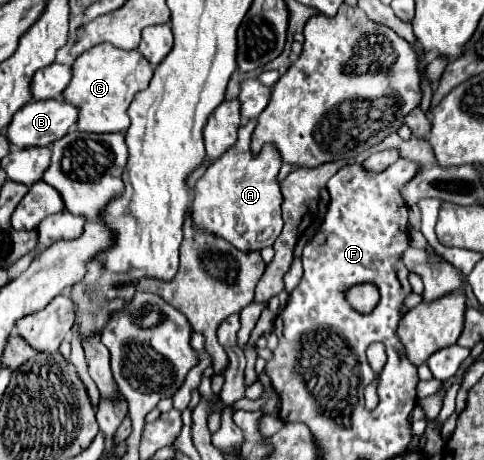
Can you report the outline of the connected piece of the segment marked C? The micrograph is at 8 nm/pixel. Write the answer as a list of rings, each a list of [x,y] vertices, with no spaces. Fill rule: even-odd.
[[[102,43],[74,61],[74,75],[70,85],[64,89],[64,99],[80,109],[80,119],[76,127],[88,133],[126,133],[130,119],[126,109],[130,107],[134,95],[148,87],[152,79],[152,67],[140,51],[124,51],[112,43]]]

